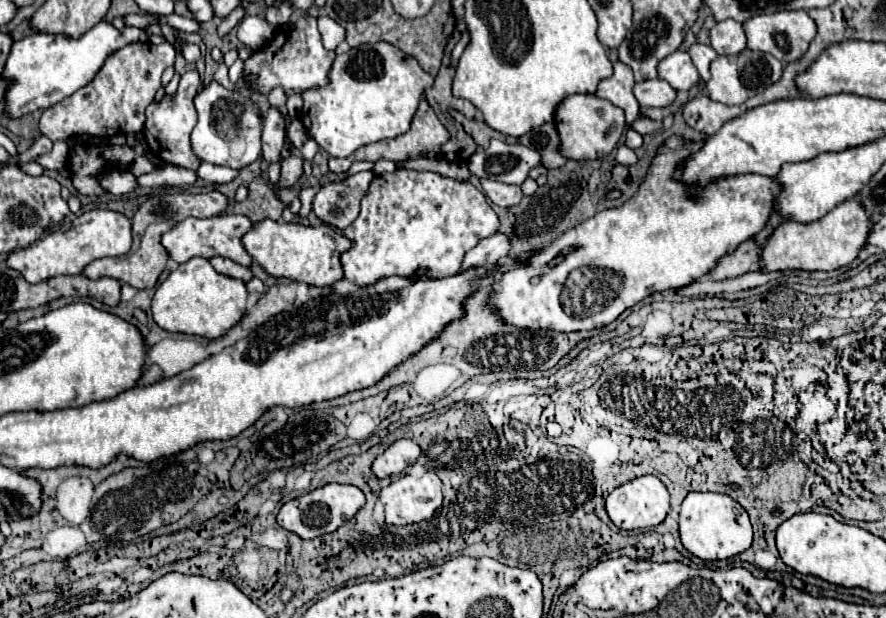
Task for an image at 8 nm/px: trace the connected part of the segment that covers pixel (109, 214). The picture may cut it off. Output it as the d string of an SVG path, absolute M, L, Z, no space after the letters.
M93 209L82 213L72 222L66 232L50 231L45 238L33 242L27 248L15 250L9 254L7 264L21 272L23 278L31 284L43 282L61 274L81 274L83 268L105 256L123 256L131 248L131 222L125 214L113 210Z

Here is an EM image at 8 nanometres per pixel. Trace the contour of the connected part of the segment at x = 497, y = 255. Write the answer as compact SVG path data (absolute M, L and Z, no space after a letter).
M495 232L489 238L483 238L473 250L469 250L465 254L463 260L463 270L473 268L473 266L481 266L481 268L489 268L493 264L497 264L503 256L507 256L511 250L511 242L507 240L507 236L503 236L503 232Z

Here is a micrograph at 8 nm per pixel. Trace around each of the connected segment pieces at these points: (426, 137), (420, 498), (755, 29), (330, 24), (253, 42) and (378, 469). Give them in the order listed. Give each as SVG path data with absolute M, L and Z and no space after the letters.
M423 98L423 100L419 102L419 108L417 108L415 116L413 116L413 124L411 124L411 130L409 130L409 132L405 132L405 134L401 134L401 136L397 136L397 138L391 138L391 140L379 140L379 142L375 142L375 144L367 144L367 146L359 148L357 152L353 152L353 154L347 156L347 158L333 158L333 156L331 156L331 158L329 158L329 170L335 172L335 174L347 172L349 166L351 166L353 162L357 162L357 160L371 160L371 162L375 162L375 160L385 158L385 160L401 162L401 160L419 158L419 156L429 156L429 158L433 158L433 156L439 154L441 146L443 146L447 140L449 140L449 132L443 130L443 124L441 124L439 118L435 116L435 112L433 112L433 108L429 106L429 102Z
M425 472L419 478L409 474L393 480L379 494L385 506L385 522L407 526L429 520L443 502L443 484L435 472Z
M783 10L783 12L773 12L773 14L759 14L747 20L743 28L747 34L747 48L759 50L759 52L771 52L783 64L803 58L803 54L807 52L817 32L815 22L809 18L805 10Z
M321 14L317 20L319 20L319 32L321 32L321 38L323 38L323 46L327 50L335 50L339 46L339 42L343 42L345 36L347 36L345 28L325 14Z
M247 16L239 22L239 40L249 46L251 50L259 50L265 44L269 44L277 32L275 26L271 26L261 16Z
M401 438L395 440L381 456L375 458L373 462L373 474L377 478L389 478L397 476L405 466L413 464L421 456L421 448L417 442Z

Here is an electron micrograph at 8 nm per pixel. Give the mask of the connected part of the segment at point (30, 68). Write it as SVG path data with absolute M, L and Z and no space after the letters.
M99 22L77 40L61 34L59 36L31 34L27 38L15 40L7 56L7 64L3 66L1 72L1 78L11 82L3 98L5 116L21 118L35 110L45 110L57 104L59 100L71 96L73 92L89 84L109 54L131 42L143 42L143 40L147 42L147 32L139 28L117 30L109 22Z

